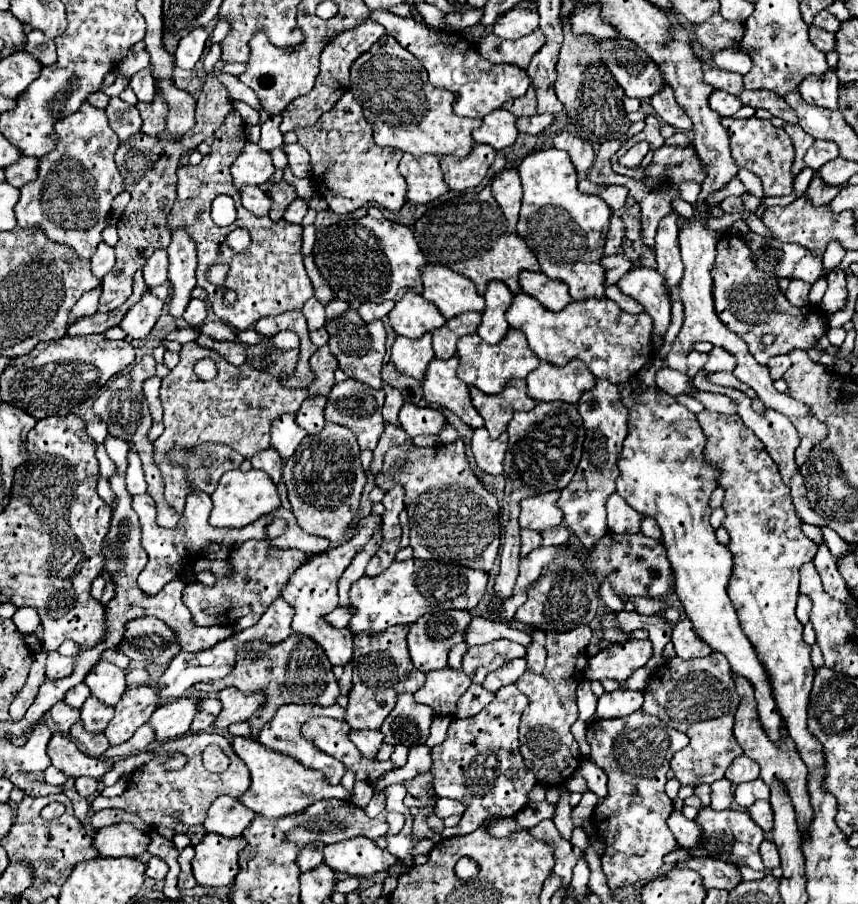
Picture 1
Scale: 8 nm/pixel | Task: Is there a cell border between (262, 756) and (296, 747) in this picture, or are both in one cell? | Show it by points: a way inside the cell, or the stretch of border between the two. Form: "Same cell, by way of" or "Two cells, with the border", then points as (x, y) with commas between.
Two cells, with the border (258, 739), (267, 748), (272, 748), (287, 756), (291, 756), (291, 758), (299, 760), (307, 768), (322, 770), (325, 775)

